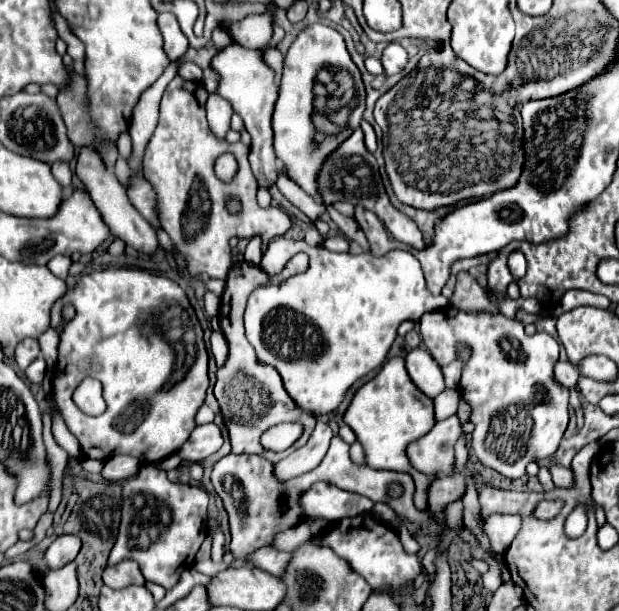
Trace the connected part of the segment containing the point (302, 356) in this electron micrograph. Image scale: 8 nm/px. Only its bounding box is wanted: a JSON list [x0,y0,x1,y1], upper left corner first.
[245,245,447,417]

